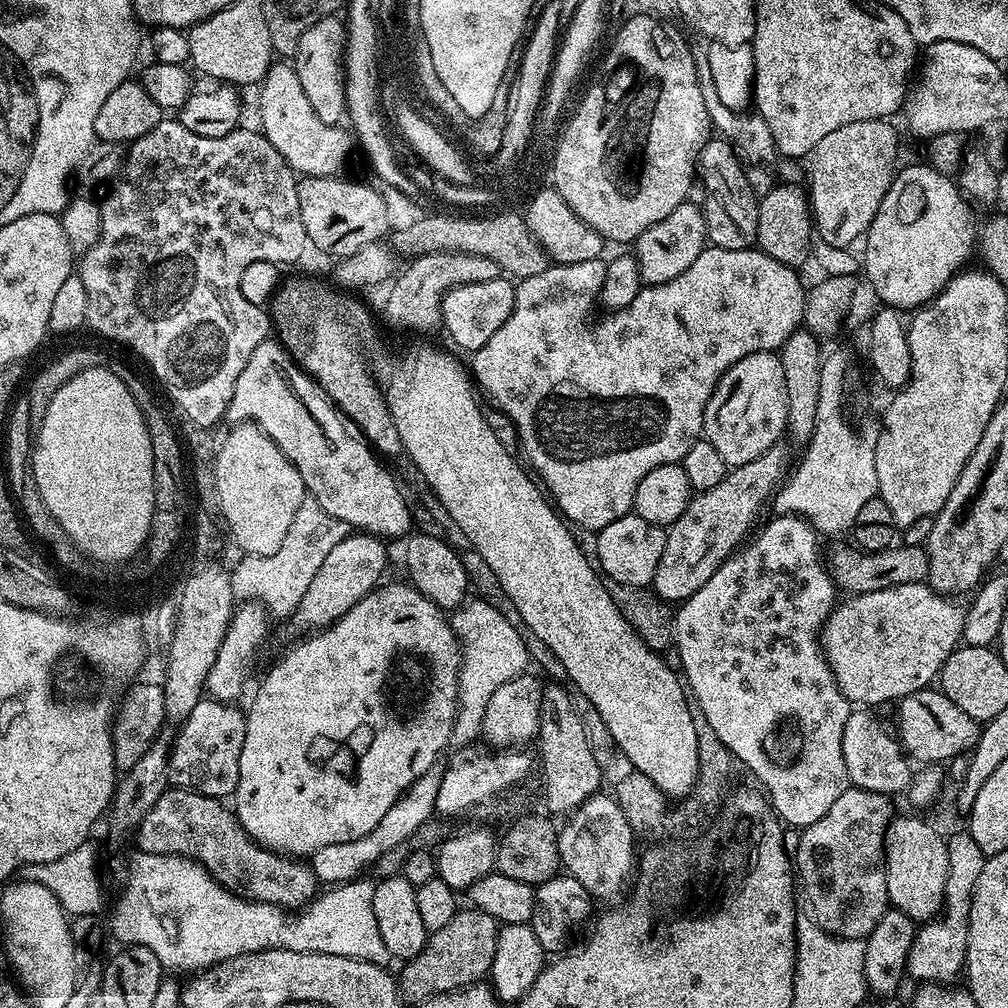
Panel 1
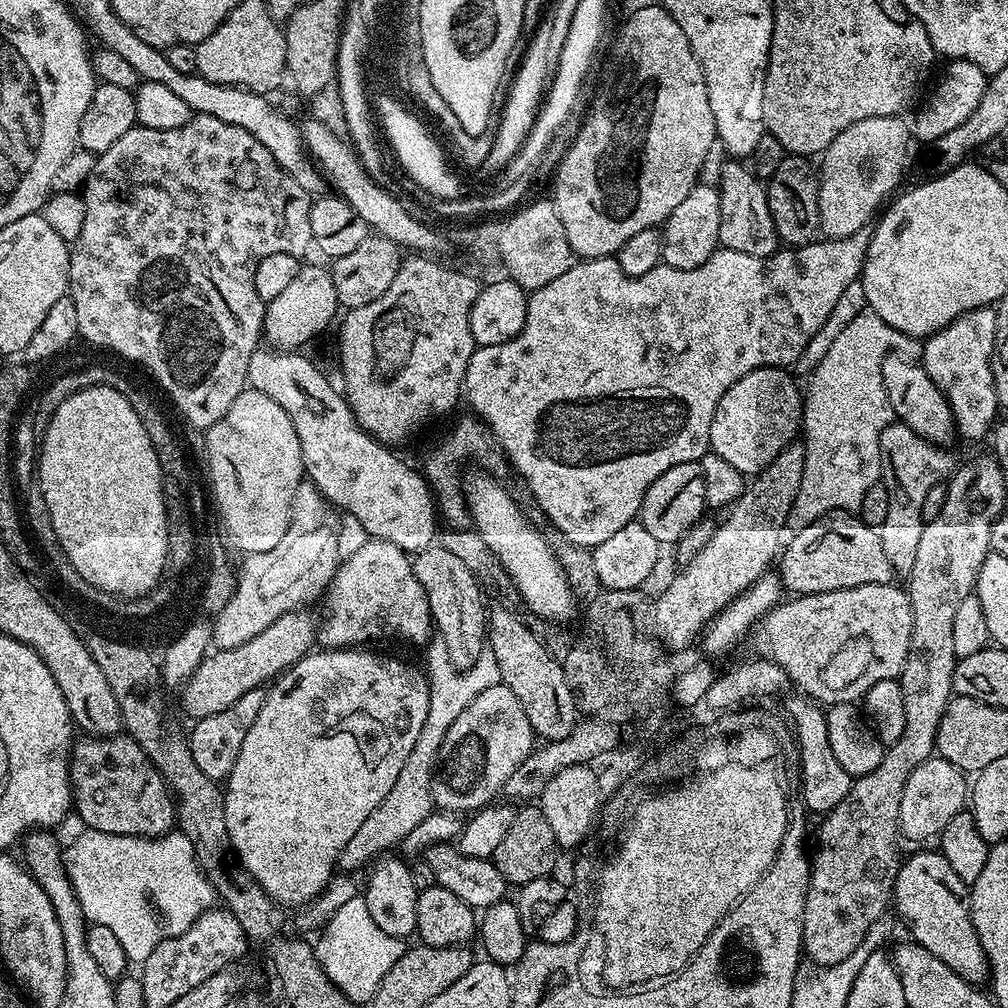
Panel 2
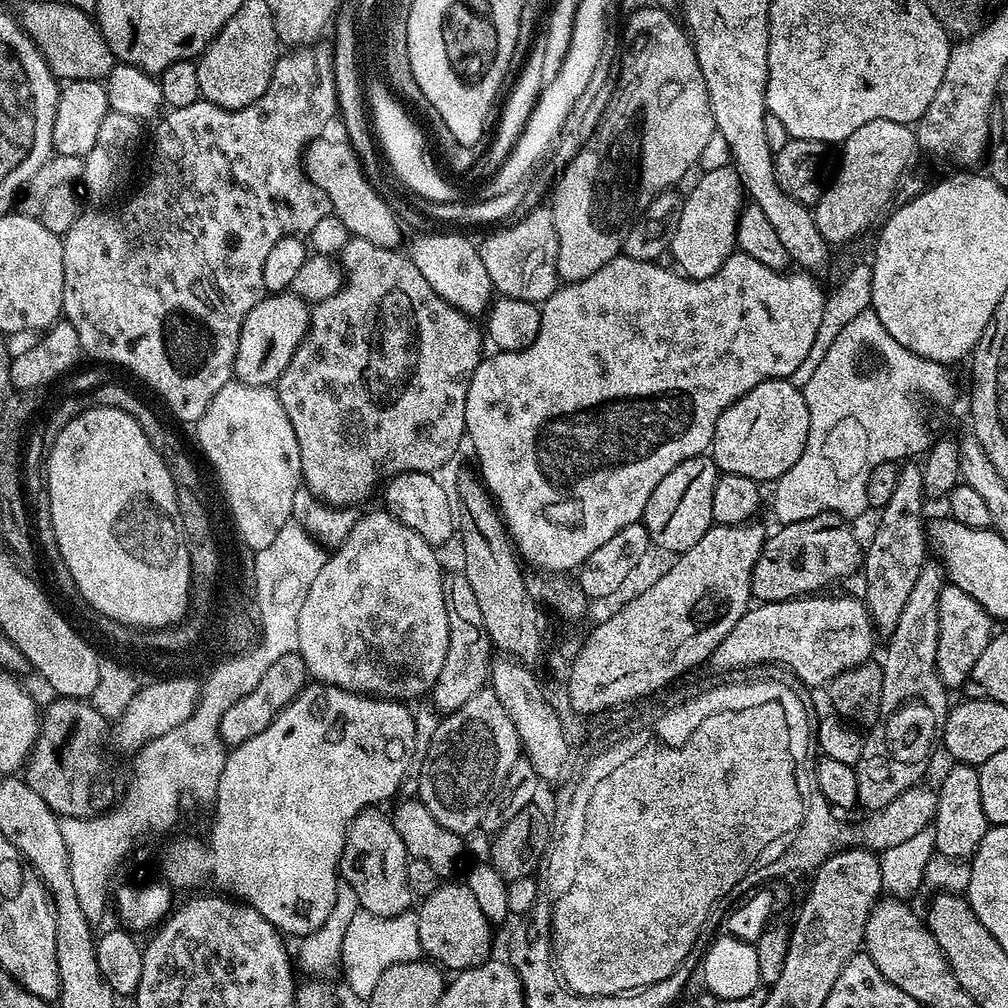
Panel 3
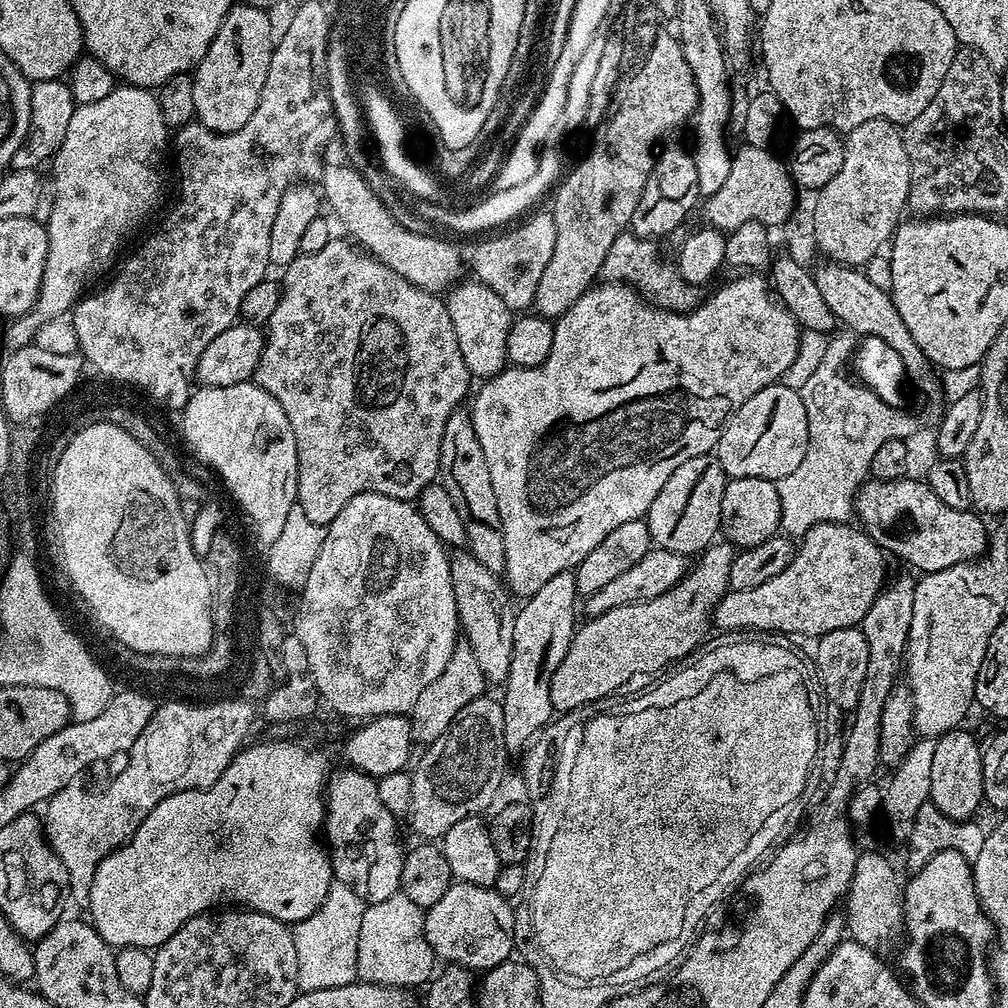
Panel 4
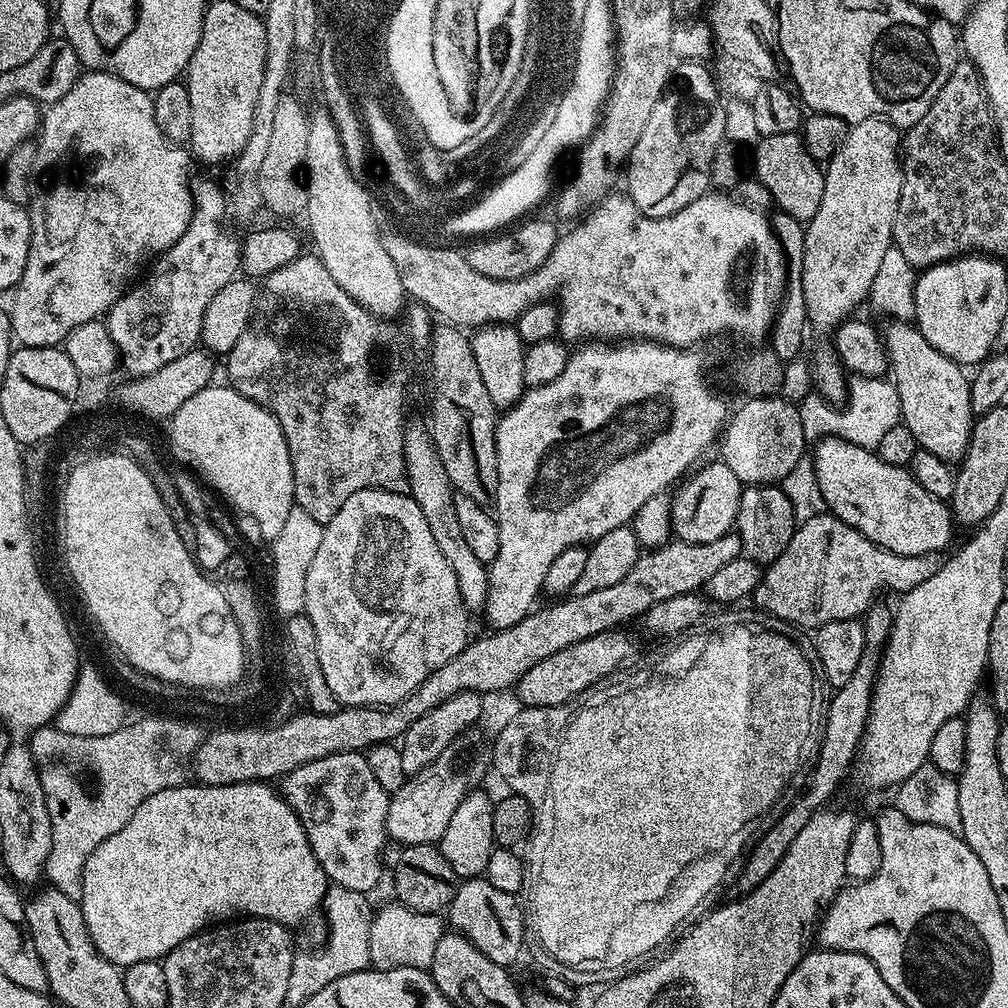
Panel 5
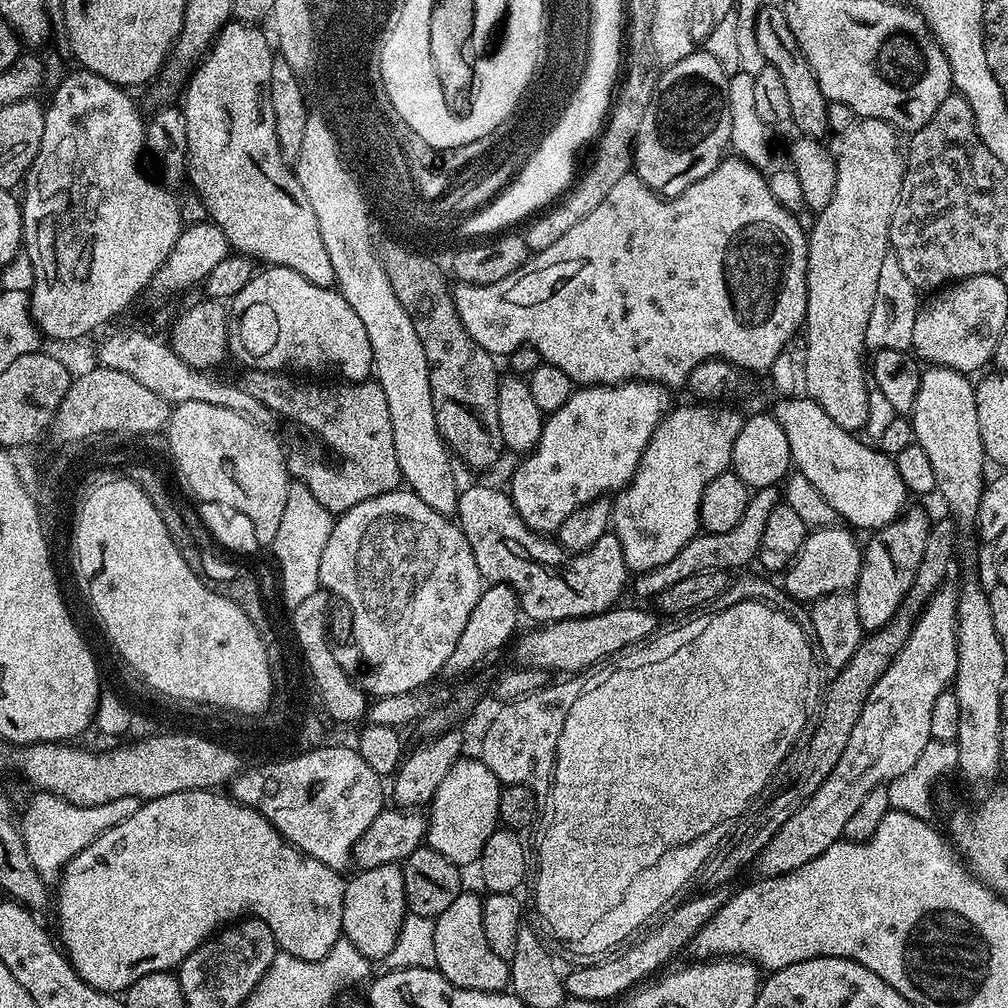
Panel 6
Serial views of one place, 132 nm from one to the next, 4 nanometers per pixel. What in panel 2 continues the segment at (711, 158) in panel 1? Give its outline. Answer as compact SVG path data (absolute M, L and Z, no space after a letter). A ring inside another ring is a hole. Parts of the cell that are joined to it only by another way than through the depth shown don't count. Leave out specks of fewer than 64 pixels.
M736 158L725 159L721 168L721 182L718 191L722 210L722 218L718 226L719 247L738 250L754 258L766 258L778 251L782 241L776 235L774 218L770 218L768 189L751 167Z

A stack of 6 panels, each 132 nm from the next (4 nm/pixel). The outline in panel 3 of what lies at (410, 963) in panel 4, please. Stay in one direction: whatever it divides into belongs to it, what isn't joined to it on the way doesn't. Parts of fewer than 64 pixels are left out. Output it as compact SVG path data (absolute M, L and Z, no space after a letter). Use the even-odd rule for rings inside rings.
M361 910L354 914L350 926L346 926L340 967L349 990L360 998L367 998L374 994L374 986L378 978L382 978L382 970L390 970L390 966L398 962L421 959L421 956L415 911L409 910L397 916L379 916Z

